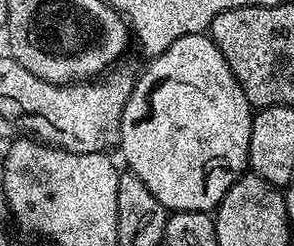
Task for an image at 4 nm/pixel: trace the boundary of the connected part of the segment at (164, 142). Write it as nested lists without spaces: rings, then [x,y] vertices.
[[[206,33],[186,34],[165,52],[150,59],[147,71],[136,77],[135,87],[131,89],[125,112],[121,116],[121,136],[118,149],[123,150],[127,161],[126,169],[136,174],[161,200],[163,207],[169,211],[201,210],[214,211],[219,201],[229,192],[231,185],[243,177],[248,169],[247,153],[249,152],[249,132],[253,107],[245,96],[237,76],[229,68],[221,48]]]

